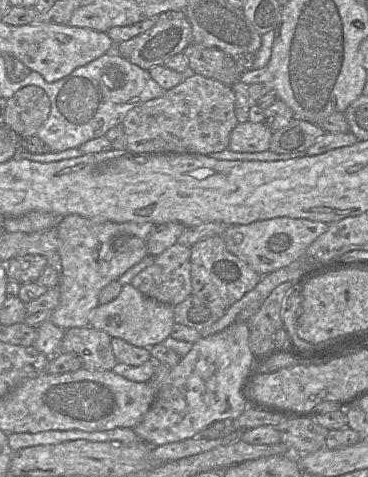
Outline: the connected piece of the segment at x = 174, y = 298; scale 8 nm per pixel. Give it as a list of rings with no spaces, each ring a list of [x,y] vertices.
[[[175,243],[130,284],[145,296],[174,307],[192,294],[190,255],[190,246]]]

